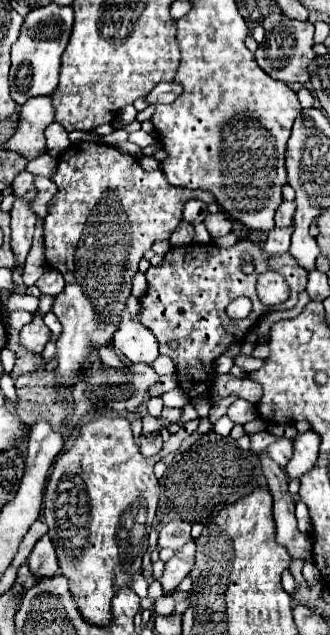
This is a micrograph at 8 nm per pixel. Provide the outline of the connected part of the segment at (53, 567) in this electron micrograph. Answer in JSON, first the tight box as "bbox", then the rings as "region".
{"bbox":[27,534,59,578],"region":[[[45,534],[33,548],[29,560],[27,560],[31,572],[35,578],[43,576],[55,576],[59,570],[59,560],[57,560],[57,550],[49,534]]]}

